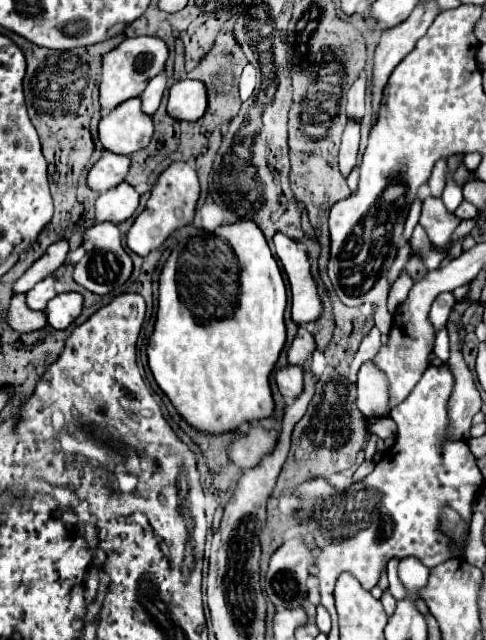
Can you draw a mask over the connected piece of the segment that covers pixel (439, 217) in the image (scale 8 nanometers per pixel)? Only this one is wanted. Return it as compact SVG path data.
M427 197L427 199L423 199L423 211L421 211L419 223L427 231L433 245L443 247L451 239L453 231L461 223L461 219L457 215L447 213L447 209L439 197Z

